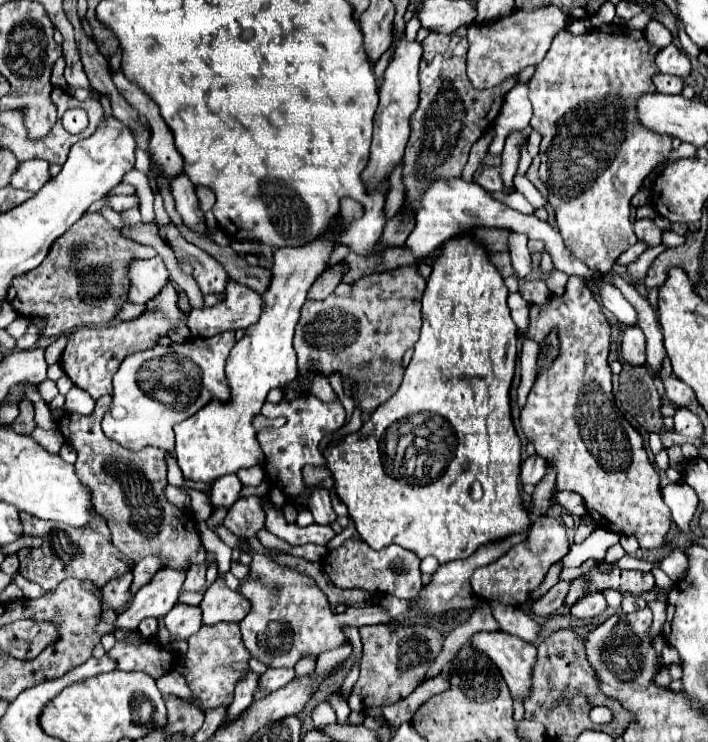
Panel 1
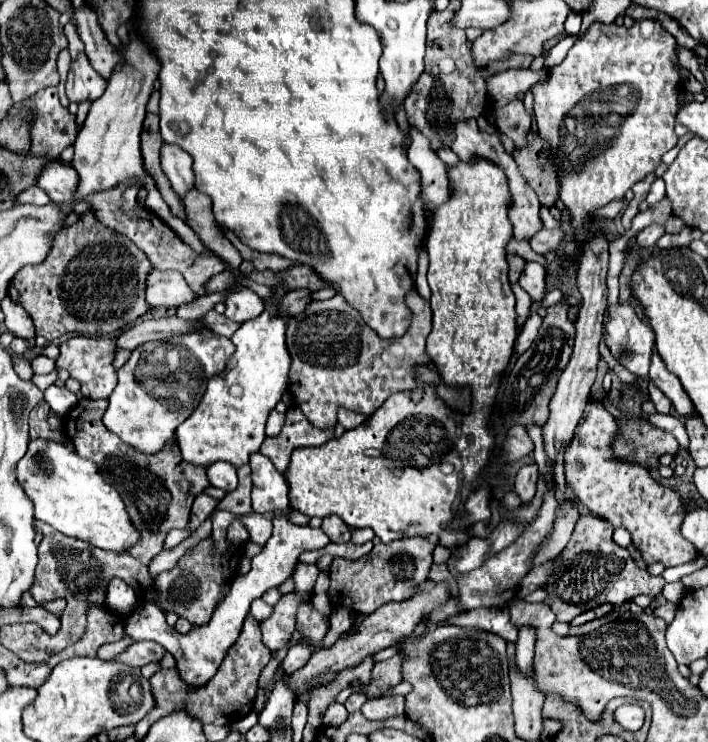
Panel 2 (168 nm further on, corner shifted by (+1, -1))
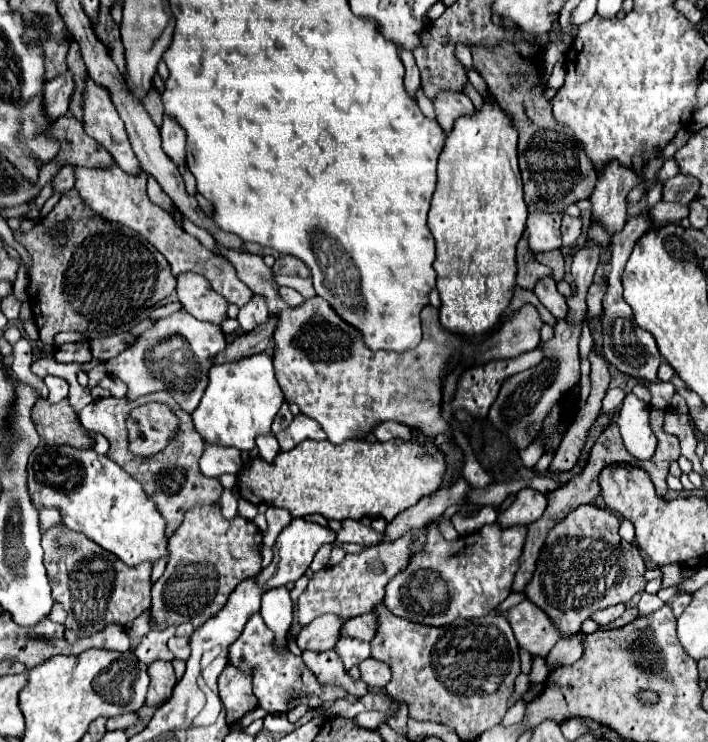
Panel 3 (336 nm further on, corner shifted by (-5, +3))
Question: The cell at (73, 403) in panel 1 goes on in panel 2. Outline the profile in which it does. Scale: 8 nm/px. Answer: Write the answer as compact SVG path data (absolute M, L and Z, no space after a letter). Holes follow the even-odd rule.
M59 385L47 387L43 397L49 403L51 411L55 411L55 413L67 413L69 409L73 409L73 405L77 405L77 397L71 391L67 391L65 387L59 387Z

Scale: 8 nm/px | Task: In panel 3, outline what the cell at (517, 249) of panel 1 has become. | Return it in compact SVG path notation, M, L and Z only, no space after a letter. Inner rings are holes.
M543 277L535 283L535 295L537 299L553 313L553 317L565 317L567 315L567 303L565 297L557 291L553 277Z

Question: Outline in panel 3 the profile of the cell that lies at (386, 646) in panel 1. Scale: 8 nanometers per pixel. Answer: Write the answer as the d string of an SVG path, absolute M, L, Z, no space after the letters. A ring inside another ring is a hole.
M367 659L359 665L361 679L371 687L385 687L391 681L391 667L387 663Z

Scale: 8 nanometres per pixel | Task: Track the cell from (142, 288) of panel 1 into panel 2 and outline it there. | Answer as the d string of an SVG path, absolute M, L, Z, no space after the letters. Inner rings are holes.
M153 269L147 279L147 301L153 307L181 307L189 305L197 295L187 285L185 277L177 271Z

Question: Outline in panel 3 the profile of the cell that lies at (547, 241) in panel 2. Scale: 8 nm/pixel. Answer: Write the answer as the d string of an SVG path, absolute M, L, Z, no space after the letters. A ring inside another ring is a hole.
M565 215L563 217L563 223L561 223L561 239L563 239L563 245L573 245L577 241L577 237L581 235L581 219L579 217L569 217Z

